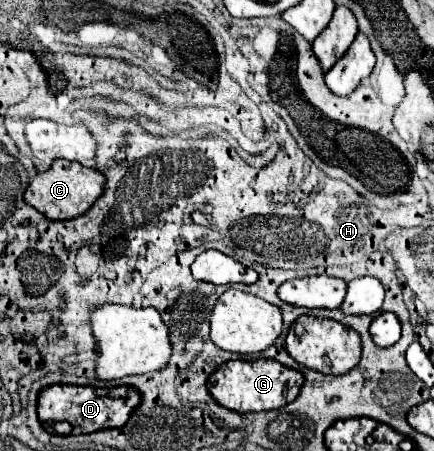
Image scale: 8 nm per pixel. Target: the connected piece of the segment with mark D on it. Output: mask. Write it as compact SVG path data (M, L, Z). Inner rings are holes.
M55 384L45 388L39 394L39 422L45 426L51 426L57 420L67 420L73 424L73 434L89 434L97 430L105 430L105 426L123 428L127 424L129 416L137 406L141 404L141 394L137 388L119 386L119 388L91 388L91 386L69 386L69 384Z

